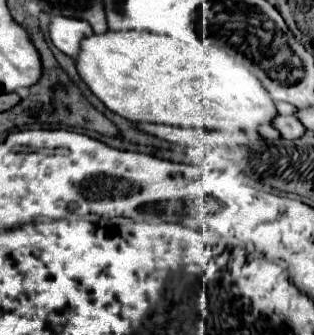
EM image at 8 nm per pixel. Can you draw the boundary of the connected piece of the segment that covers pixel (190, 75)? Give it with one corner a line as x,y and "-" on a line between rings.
109,31
83,39
75,63
89,89
113,113
135,123
257,129
259,125
271,125
277,117
277,107
265,87
261,87
261,81
243,63
215,45
199,49
149,31

